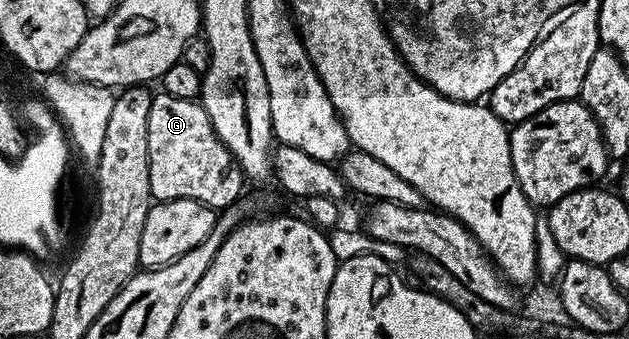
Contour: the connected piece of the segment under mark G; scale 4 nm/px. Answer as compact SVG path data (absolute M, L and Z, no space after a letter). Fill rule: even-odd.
M165 93L155 94L152 98L152 109L148 109L148 161L150 162L150 193L155 200L165 201L168 199L191 199L192 201L200 201L206 207L215 209L225 209L237 202L242 191L242 183L244 184L244 176L242 168L234 161L234 154L220 141L220 137L216 133L216 129L212 125L212 121L208 117L208 113L202 108L201 102L192 99L181 99L180 97L172 97Z

